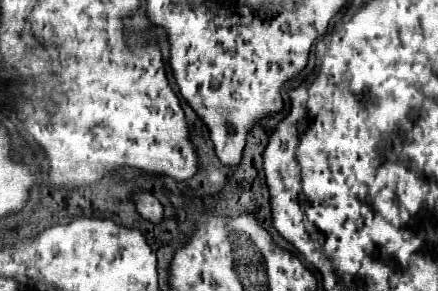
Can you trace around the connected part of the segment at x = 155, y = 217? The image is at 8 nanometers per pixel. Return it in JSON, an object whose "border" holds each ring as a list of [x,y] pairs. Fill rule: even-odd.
{"border":[[[138,192],[136,196],[136,208],[138,208],[138,214],[154,224],[160,224],[162,222],[162,214],[164,214],[164,208],[162,204],[148,192]]]}

